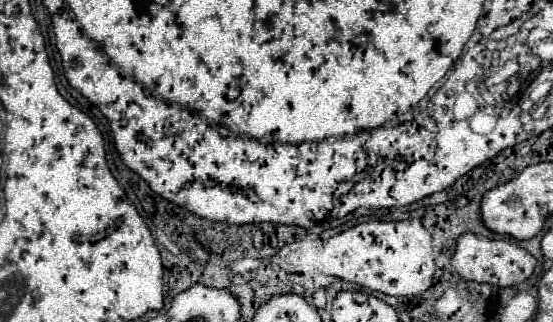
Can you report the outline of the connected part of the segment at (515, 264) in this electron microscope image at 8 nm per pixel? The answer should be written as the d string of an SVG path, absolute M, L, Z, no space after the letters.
M464 233L458 239L456 247L458 249L452 257L452 265L460 273L462 279L490 283L496 287L512 287L526 281L534 273L536 267L534 255L530 255L526 249L522 249L515 242L494 241L494 239L484 239L472 233Z

